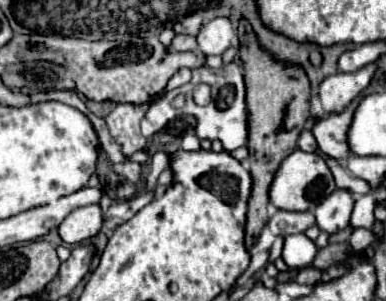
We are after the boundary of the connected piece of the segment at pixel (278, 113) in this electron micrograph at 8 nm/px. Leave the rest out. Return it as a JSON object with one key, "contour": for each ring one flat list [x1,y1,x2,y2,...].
{"contour":[[241,20,237,26,239,36,239,56,245,78,245,102,247,102,247,150,249,150,249,170,253,176,253,192,247,208,247,236,253,242,267,224,267,190,271,186,271,178,279,168,279,162,287,158,297,148,299,134,309,118,309,100,311,88,309,80,301,66,283,66,275,62,265,50,259,48,257,36,251,26]]}

